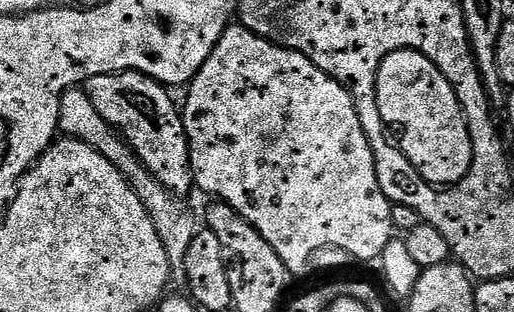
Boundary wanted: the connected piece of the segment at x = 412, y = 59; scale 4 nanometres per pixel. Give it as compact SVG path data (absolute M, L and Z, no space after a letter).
M411 49L395 50L387 54L376 73L375 96L385 127L395 128L400 134L398 145L401 153L407 156L408 162L414 164L417 172L429 185L447 188L466 176L473 162L471 125L453 86L429 57L419 50Z

